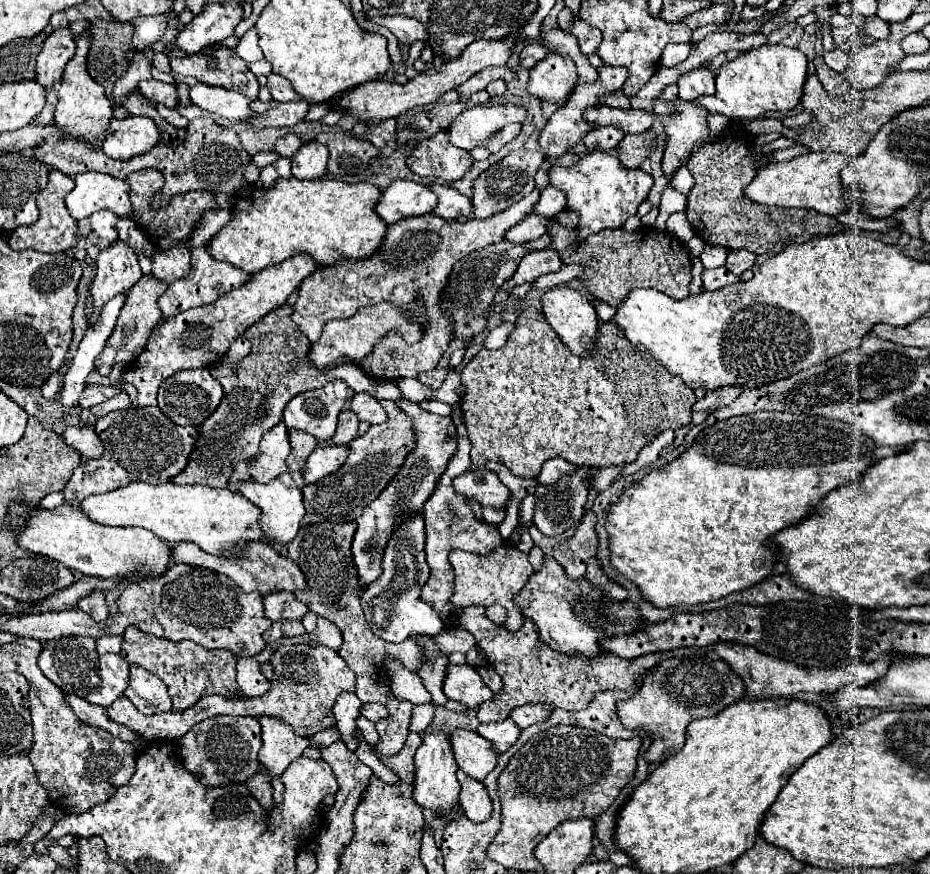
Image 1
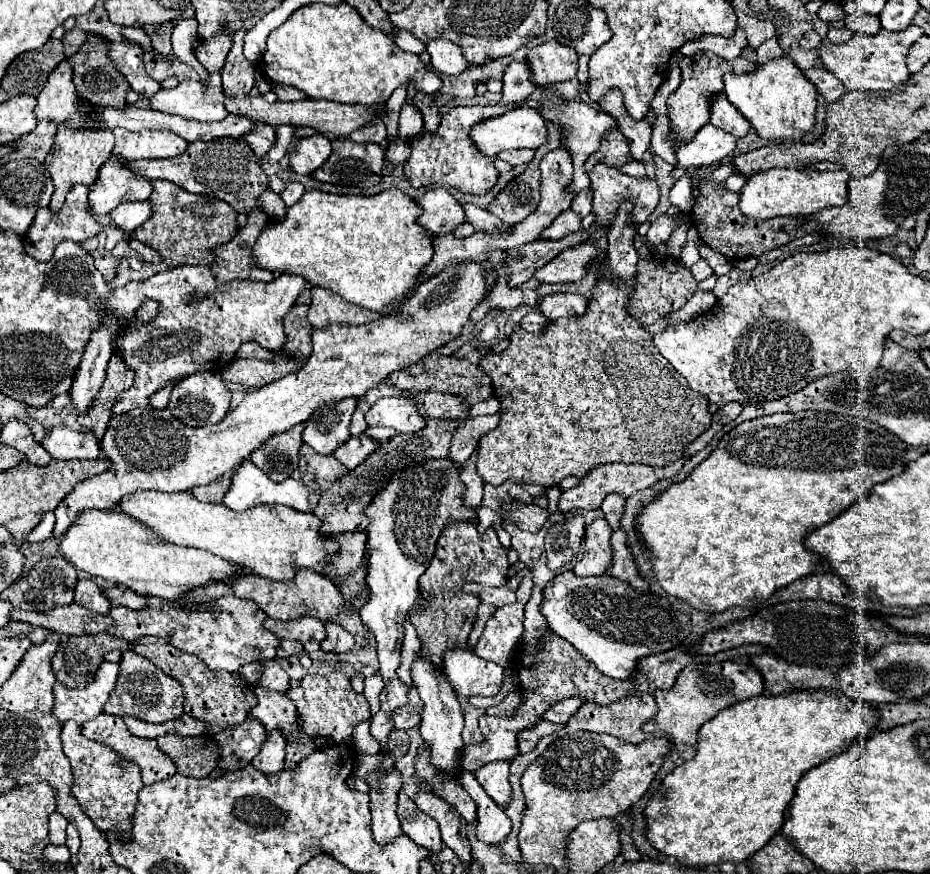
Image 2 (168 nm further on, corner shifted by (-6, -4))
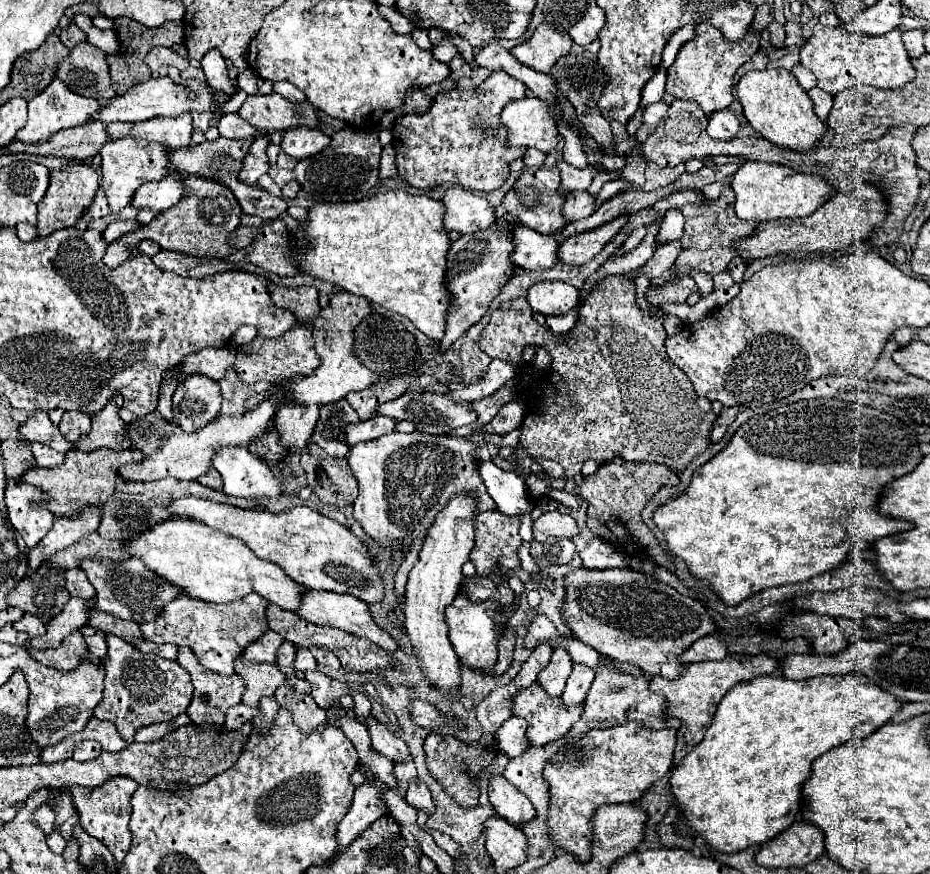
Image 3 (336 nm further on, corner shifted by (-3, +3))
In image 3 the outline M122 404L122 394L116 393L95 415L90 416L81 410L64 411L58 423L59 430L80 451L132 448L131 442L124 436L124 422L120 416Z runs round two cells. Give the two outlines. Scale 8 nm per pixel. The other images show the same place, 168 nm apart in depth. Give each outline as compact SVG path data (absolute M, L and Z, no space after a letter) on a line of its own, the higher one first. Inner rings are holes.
M116 393L103 406L101 411L91 416L91 426L88 434L75 444L80 451L94 451L100 449L124 450L132 448L132 444L125 438L124 422L120 416L120 409L124 404L122 394Z
M67 410L64 412L58 427L65 439L75 446L84 434L88 434L91 426L91 416L81 412L81 410Z

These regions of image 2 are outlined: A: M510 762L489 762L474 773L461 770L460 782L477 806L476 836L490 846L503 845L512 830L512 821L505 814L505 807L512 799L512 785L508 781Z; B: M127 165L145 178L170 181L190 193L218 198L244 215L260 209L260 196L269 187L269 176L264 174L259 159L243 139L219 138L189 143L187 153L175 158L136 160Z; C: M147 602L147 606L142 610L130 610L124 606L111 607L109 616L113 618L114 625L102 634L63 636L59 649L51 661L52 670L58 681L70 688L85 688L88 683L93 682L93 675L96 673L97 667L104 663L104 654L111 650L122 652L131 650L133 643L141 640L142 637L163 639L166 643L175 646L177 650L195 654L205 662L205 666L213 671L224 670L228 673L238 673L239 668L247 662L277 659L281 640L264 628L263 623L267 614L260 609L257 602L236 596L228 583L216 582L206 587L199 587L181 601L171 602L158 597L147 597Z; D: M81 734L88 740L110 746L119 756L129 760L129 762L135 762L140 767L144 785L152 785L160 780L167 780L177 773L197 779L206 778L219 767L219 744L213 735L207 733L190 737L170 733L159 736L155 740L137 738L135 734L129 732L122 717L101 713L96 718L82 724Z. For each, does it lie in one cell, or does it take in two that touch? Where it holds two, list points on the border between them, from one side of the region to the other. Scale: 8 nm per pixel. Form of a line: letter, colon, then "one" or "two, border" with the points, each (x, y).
A: two, border (474, 773), (475, 778), (485, 793), (504, 809)
B: one
C: two, border (106, 633), (130, 639), (133, 642)
D: two, border (155, 740), (156, 747), (170, 758), (177, 772)

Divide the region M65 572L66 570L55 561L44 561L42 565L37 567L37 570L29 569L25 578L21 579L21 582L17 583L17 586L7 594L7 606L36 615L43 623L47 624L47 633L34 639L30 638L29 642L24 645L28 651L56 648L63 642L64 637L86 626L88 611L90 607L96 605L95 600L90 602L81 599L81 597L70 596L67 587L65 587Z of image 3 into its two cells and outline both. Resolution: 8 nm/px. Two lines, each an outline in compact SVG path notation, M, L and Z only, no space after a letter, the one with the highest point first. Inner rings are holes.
M44 561L37 570L29 569L25 578L7 594L7 606L36 615L47 624L70 599L65 572L55 561Z
M70 596L60 614L57 614L47 623L47 633L34 639L30 638L29 642L24 645L26 650L56 648L63 642L64 637L86 626L88 611L90 607L96 605L95 603L95 600L90 602L89 600L81 599L81 597Z

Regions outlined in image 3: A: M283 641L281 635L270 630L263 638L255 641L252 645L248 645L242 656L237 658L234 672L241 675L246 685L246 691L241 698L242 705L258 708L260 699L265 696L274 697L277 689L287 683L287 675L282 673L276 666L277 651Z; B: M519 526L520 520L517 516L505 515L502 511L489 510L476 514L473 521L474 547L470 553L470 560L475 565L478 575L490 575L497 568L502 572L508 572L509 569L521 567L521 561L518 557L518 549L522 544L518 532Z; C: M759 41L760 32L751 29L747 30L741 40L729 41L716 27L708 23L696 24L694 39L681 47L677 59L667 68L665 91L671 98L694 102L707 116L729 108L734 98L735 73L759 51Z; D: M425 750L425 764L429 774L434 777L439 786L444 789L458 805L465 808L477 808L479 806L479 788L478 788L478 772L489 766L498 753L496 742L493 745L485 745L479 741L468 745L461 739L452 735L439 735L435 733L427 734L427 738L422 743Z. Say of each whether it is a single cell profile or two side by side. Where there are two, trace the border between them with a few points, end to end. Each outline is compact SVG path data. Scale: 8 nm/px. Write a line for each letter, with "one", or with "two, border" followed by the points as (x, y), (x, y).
A: two, border (242, 656), (244, 660), (250, 662), (265, 662), (275, 665)
B: one
C: one
D: one

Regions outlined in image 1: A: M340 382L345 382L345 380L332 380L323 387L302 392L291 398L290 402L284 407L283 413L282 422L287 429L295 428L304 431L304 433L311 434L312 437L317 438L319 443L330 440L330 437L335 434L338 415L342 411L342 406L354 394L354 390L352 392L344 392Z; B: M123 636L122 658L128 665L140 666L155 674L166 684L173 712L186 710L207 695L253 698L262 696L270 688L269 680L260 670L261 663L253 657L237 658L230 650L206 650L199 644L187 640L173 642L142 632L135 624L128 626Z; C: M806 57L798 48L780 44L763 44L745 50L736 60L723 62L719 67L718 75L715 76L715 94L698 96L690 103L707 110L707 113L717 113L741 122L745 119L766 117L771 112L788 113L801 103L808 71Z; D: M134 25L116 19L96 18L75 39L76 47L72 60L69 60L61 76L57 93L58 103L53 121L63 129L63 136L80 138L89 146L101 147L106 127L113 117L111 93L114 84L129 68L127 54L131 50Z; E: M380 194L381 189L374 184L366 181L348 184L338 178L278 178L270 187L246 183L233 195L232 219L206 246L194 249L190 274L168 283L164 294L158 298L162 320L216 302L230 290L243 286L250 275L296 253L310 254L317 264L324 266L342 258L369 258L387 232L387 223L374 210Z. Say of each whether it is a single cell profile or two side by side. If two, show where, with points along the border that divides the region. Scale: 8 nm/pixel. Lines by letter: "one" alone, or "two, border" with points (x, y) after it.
A: one
B: two, border (237, 658), (235, 662), (235, 687), (233, 689), (236, 695)
C: one
D: two, border (91, 23), (90, 45), (86, 56), (87, 71), (102, 87), (104, 93), (109, 98)
E: two, border (205, 246), (206, 252), (210, 256), (227, 261), (249, 275)

